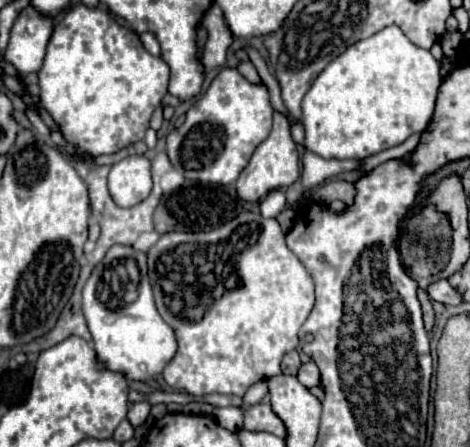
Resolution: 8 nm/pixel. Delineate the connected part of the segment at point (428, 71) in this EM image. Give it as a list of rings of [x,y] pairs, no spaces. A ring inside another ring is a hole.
[[[388,26],[374,36],[348,46],[312,82],[302,100],[302,124],[306,130],[306,150],[322,158],[368,158],[402,144],[416,132],[424,132],[436,104],[440,88],[440,64],[428,50],[412,44],[398,26]]]

